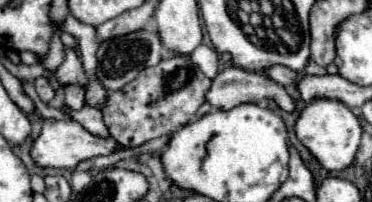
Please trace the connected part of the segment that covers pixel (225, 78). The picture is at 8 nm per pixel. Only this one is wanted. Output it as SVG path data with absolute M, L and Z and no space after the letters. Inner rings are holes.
M229 66L213 78L213 86L207 94L207 102L217 110L231 110L239 104L259 104L271 100L277 108L293 112L297 108L295 98L291 98L279 82L271 80L267 74L247 72L237 66Z

